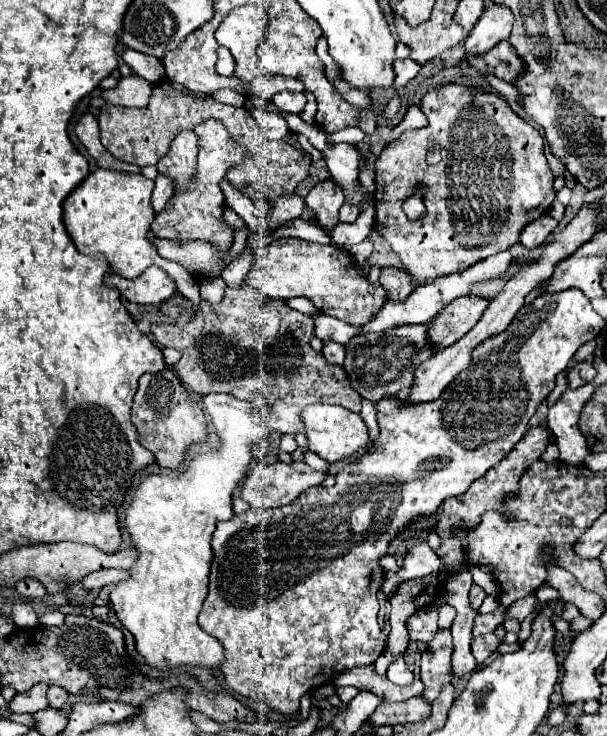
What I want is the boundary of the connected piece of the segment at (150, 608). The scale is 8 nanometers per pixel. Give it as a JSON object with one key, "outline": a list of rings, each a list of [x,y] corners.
{"outline":[[[207,394],[203,404],[221,438],[221,446],[215,452],[195,454],[181,474],[151,474],[143,478],[125,518],[139,558],[129,570],[131,578],[111,590],[111,604],[119,622],[131,630],[137,652],[157,670],[181,664],[217,670],[223,662],[219,640],[197,624],[213,560],[211,534],[219,520],[233,516],[231,494],[253,460],[255,442],[269,438],[269,430],[263,424],[267,412],[259,406],[231,394]]]}

